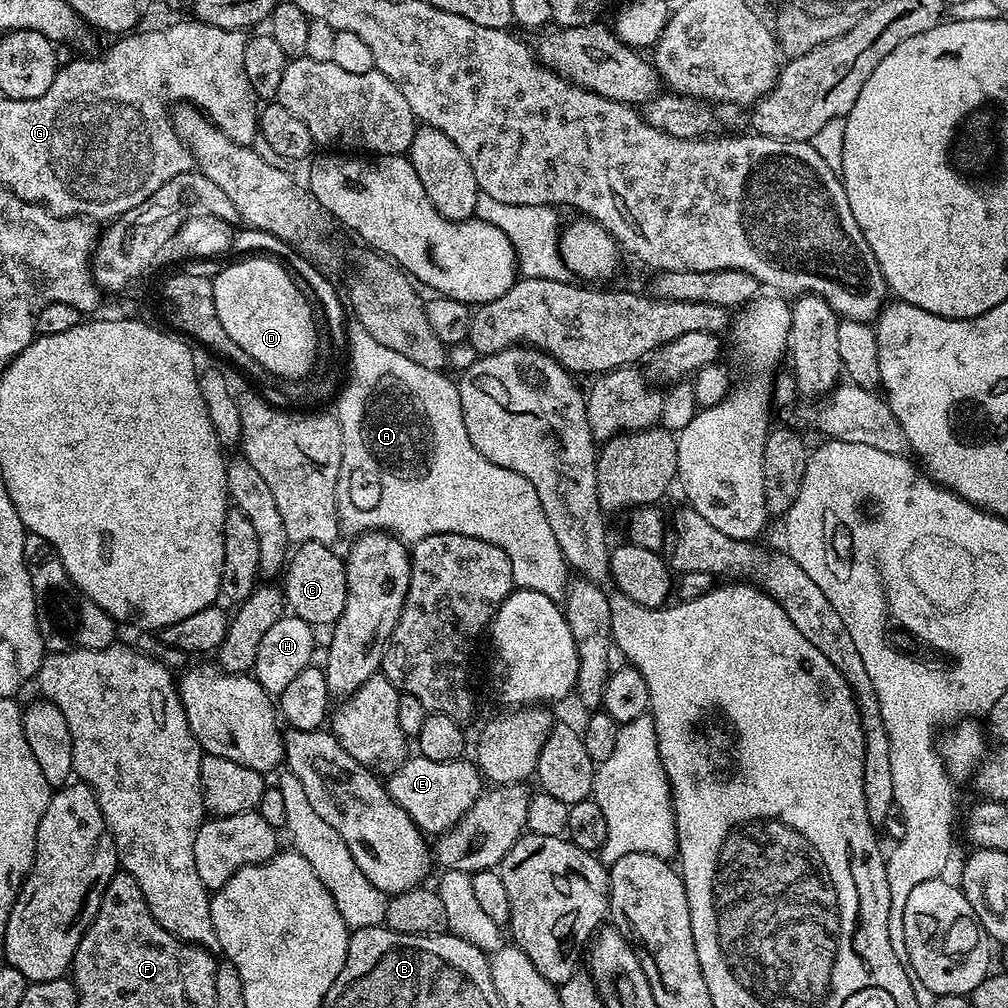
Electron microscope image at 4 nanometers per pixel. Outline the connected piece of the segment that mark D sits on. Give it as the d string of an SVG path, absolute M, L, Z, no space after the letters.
M256 254L253 257L253 260L228 264L217 276L211 277L214 286L214 310L218 314L218 322L222 322L222 330L226 330L226 334L230 334L230 338L234 338L234 342L238 342L238 346L242 346L242 350L246 350L246 354L250 354L256 364L273 372L281 381L299 381L313 371L312 363L316 360L318 320L314 315L313 303L301 286L294 282L294 278L286 274L279 260L264 254Z

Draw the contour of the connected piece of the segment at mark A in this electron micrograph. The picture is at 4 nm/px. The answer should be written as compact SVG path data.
M353 323L346 332L346 357L352 367L348 376L348 385L341 387L338 399L335 401L334 415L340 421L342 430L342 466L338 474L336 487L336 501L338 502L338 518L340 527L345 533L359 534L361 532L374 532L383 530L397 536L405 542L415 542L426 538L430 534L466 534L470 538L482 538L482 542L490 542L502 550L506 550L506 558L510 558L512 578L516 588L538 590L538 594L546 594L546 598L557 602L563 601L570 587L570 569L564 560L562 550L558 546L558 538L554 538L554 530L550 530L550 522L546 522L546 510L542 510L542 502L538 502L538 490L522 474L514 474L514 470L506 470L490 458L486 458L470 440L466 432L466 422L462 418L462 398L455 379L451 380L444 372L426 370L426 366L418 366L418 362L410 362L403 354L382 346L363 328L360 323Z

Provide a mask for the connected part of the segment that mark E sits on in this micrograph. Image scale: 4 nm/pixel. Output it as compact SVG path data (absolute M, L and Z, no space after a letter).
M412 754L397 772L387 777L386 787L390 798L402 806L406 814L410 814L421 832L443 834L451 832L470 806L474 806L482 791L482 777L480 769L468 758L454 762L430 762L430 758Z

